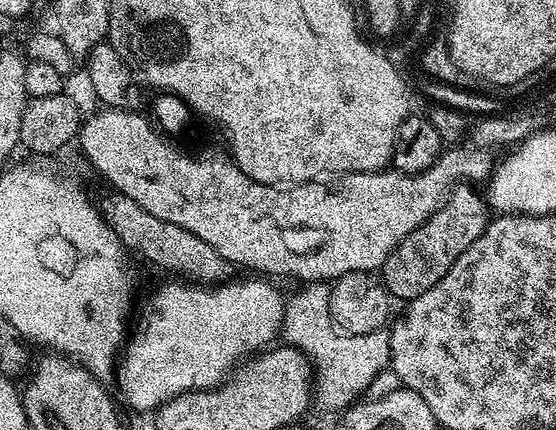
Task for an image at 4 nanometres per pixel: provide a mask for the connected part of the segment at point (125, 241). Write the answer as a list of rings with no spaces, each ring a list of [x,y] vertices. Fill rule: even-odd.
[[[111,191],[109,195],[100,200],[102,217],[116,233],[118,240],[135,257],[143,256],[148,263],[155,264],[166,272],[174,272],[170,274],[181,274],[206,286],[217,286],[231,279],[232,265],[220,254],[216,254],[216,250],[208,246],[208,242],[184,230],[184,226],[172,226],[172,222],[164,222],[164,218],[148,214],[148,210],[144,210],[139,204],[132,202],[132,198],[122,195],[121,192]]]

